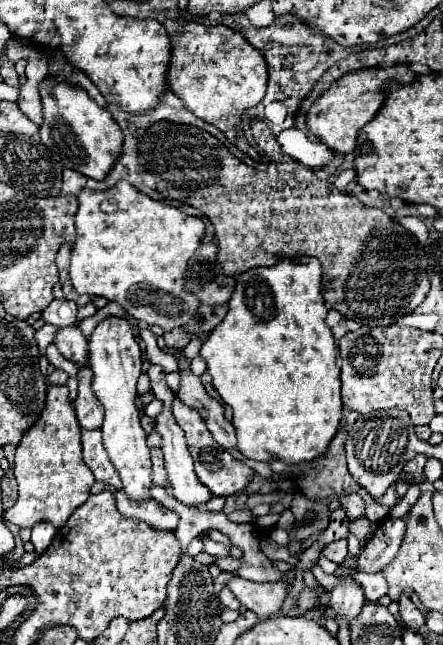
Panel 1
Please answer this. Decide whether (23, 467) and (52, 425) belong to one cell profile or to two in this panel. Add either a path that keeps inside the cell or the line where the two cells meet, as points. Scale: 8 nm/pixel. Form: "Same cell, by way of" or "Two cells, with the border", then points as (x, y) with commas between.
Same cell, by way of (42, 451)

